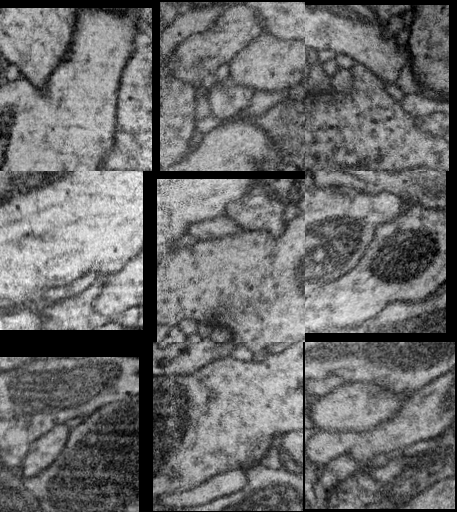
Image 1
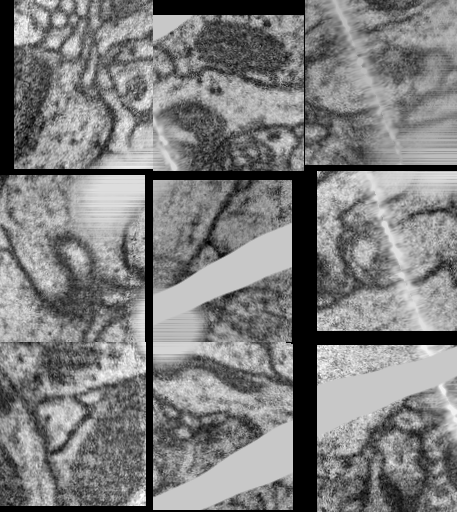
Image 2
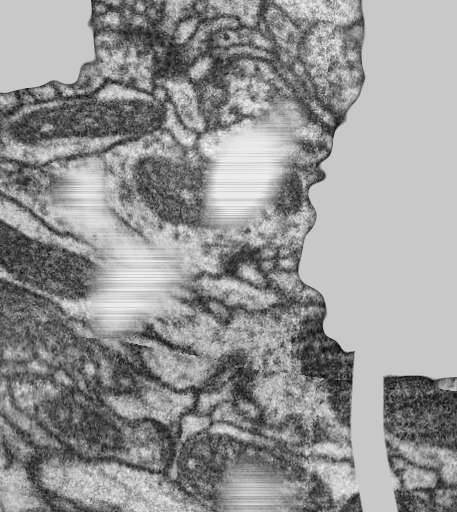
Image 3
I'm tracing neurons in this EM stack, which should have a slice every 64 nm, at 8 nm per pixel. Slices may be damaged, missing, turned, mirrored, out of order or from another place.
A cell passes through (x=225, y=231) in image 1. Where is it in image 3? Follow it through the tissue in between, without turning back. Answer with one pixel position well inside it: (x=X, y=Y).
(x=290, y=154)

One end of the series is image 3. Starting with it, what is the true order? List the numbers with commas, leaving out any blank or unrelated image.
3, 1, 2

